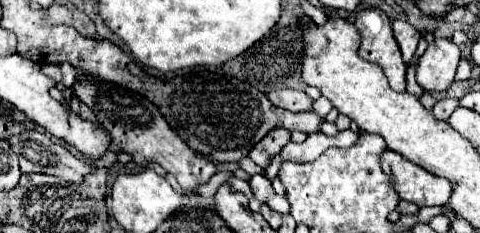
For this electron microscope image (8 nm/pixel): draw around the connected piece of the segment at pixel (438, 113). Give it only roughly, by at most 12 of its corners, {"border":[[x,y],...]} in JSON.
{"border":[[446,98],[434,106],[438,120],[448,120],[460,102]]}

